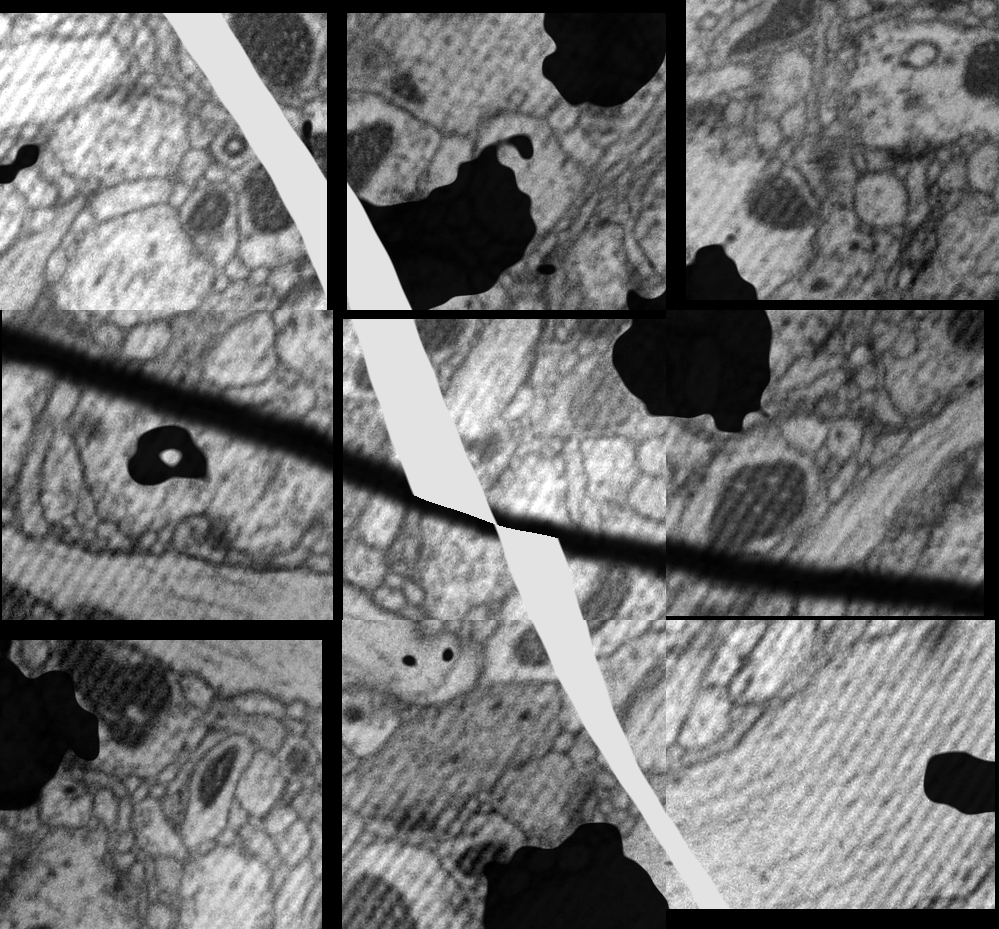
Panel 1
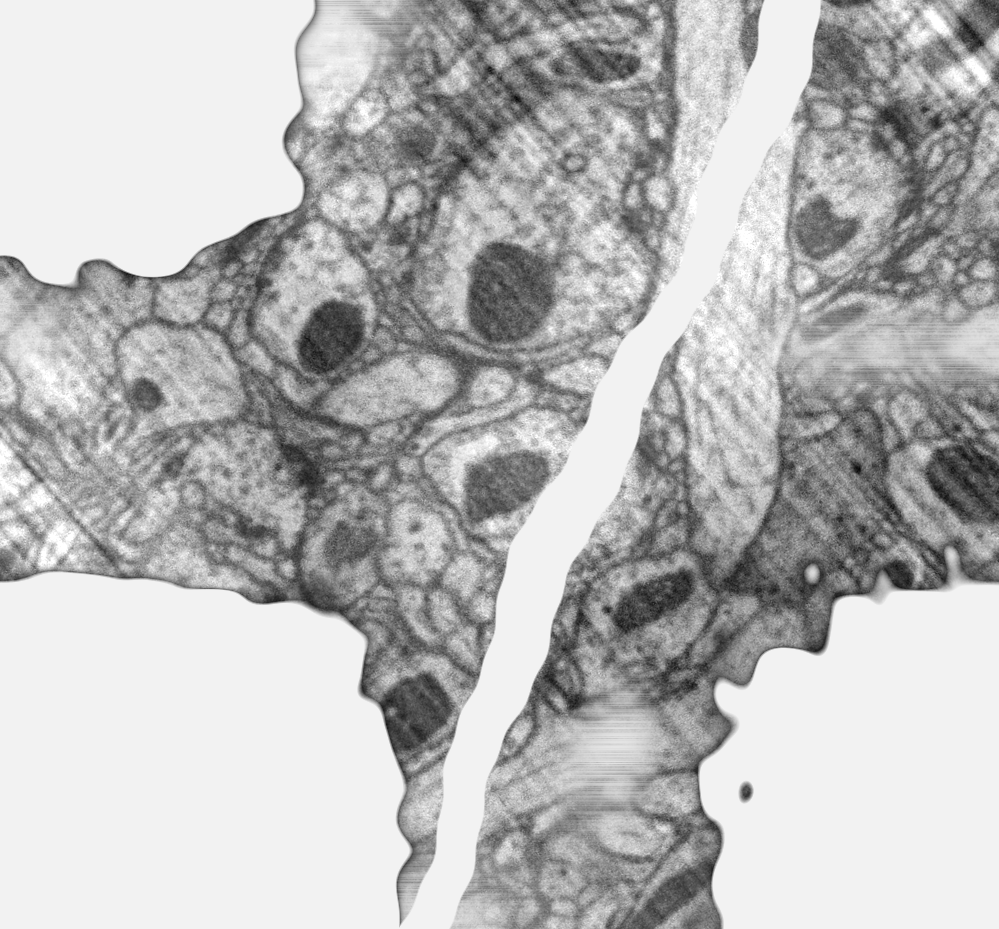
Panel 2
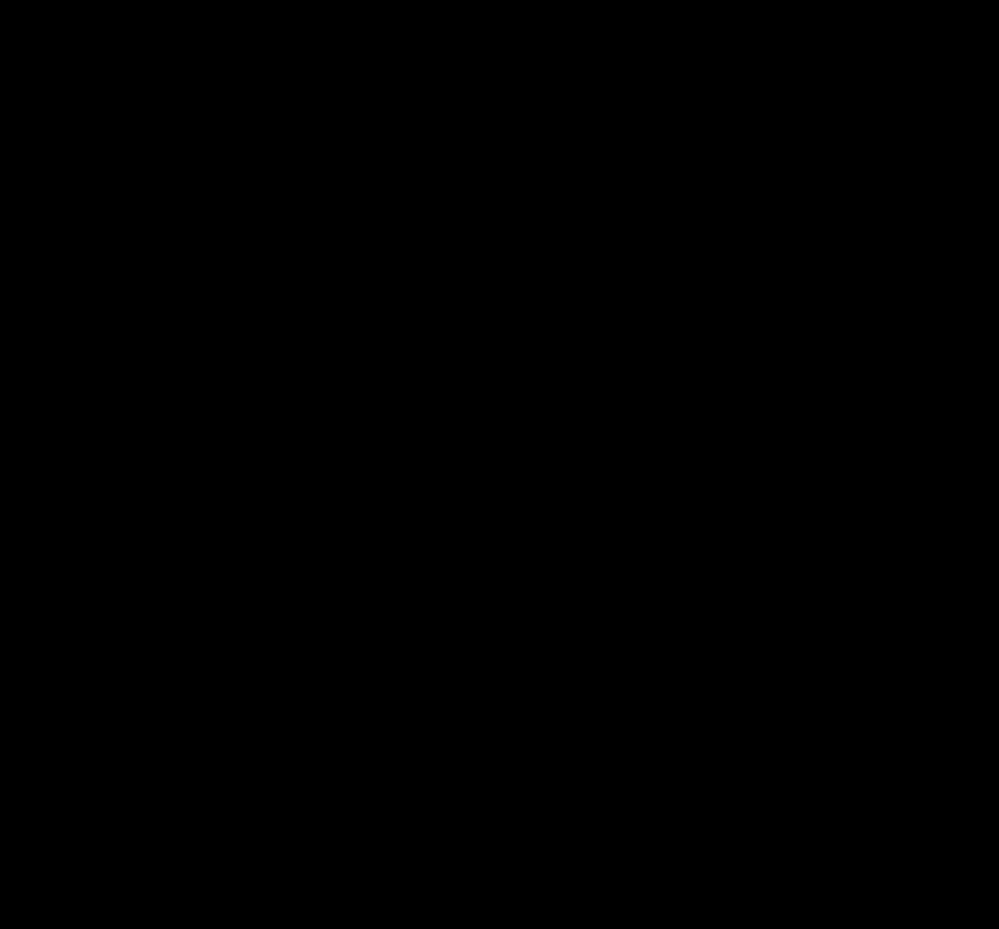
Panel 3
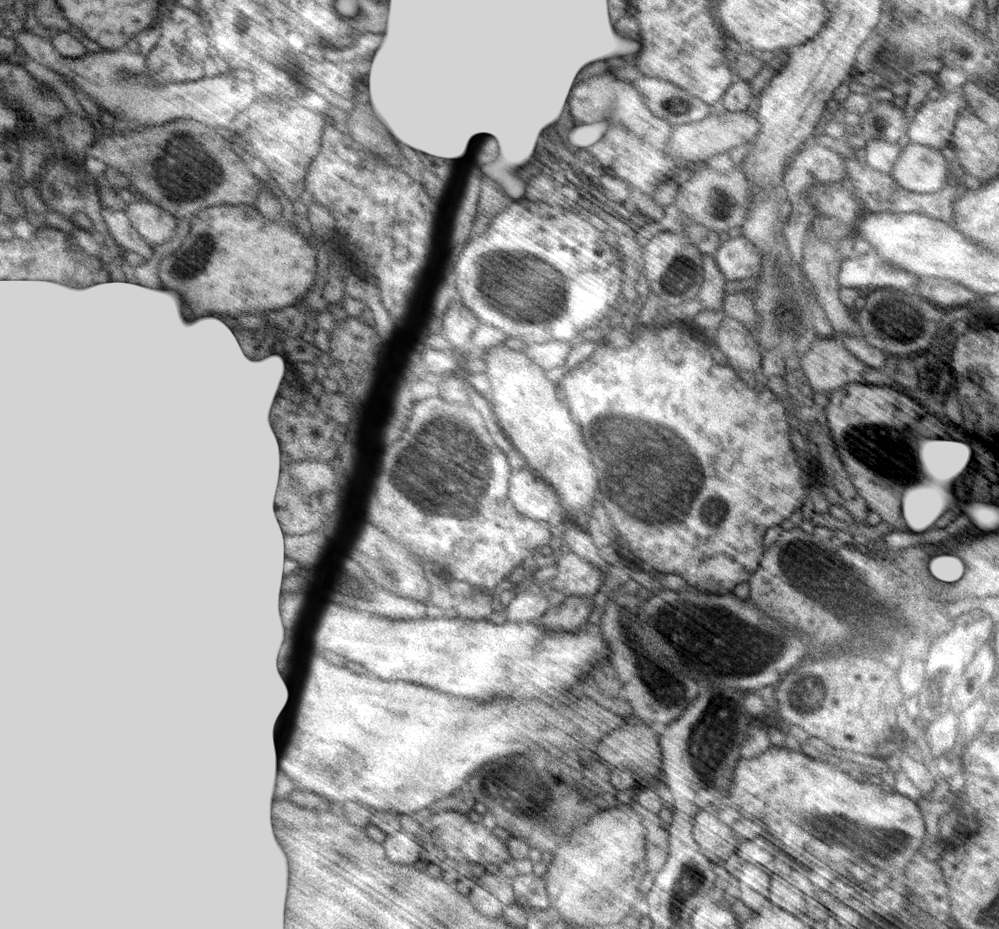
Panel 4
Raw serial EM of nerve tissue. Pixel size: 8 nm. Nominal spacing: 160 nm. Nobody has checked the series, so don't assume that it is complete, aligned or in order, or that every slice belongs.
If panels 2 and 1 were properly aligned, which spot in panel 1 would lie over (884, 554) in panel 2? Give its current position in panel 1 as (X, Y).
(473, 835)

